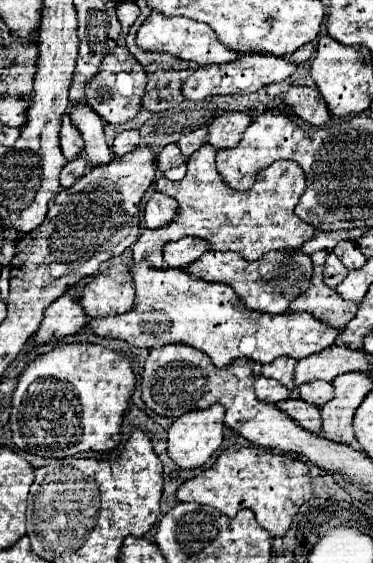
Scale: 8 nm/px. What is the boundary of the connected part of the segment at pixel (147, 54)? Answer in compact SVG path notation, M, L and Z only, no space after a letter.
M133 25L131 29L129 29L129 33L127 33L127 47L129 47L129 51L131 51L131 55L143 65L143 67L149 67L151 63L153 63L153 57L155 57L155 53L151 53L151 51L141 51L139 47L137 47L137 43L135 43L135 37L137 37L137 27Z

